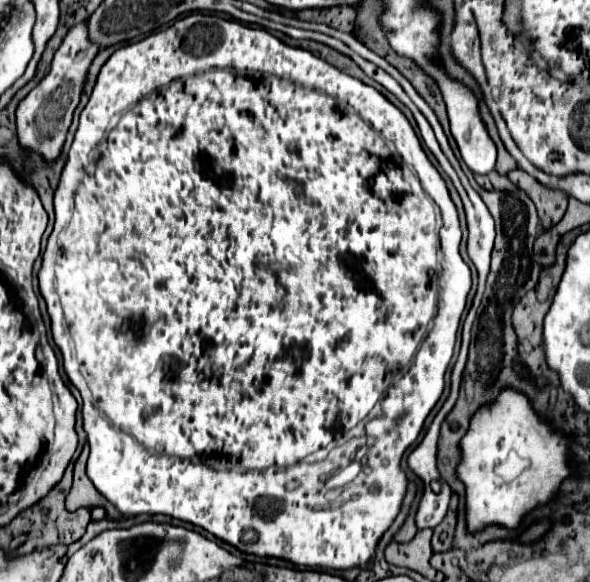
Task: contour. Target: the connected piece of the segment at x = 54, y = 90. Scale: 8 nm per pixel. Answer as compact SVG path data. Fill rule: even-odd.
M86 21L72 27L64 43L54 55L50 73L20 101L16 109L16 135L22 149L30 153L38 153L44 161L56 161L60 157L68 127L72 123L72 113L80 101L86 73L96 53L98 53L98 45L88 41Z

